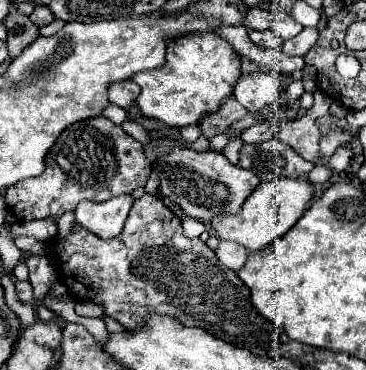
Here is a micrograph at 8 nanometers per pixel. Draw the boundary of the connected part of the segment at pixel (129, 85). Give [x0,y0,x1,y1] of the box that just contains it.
[109,80,139,108]

